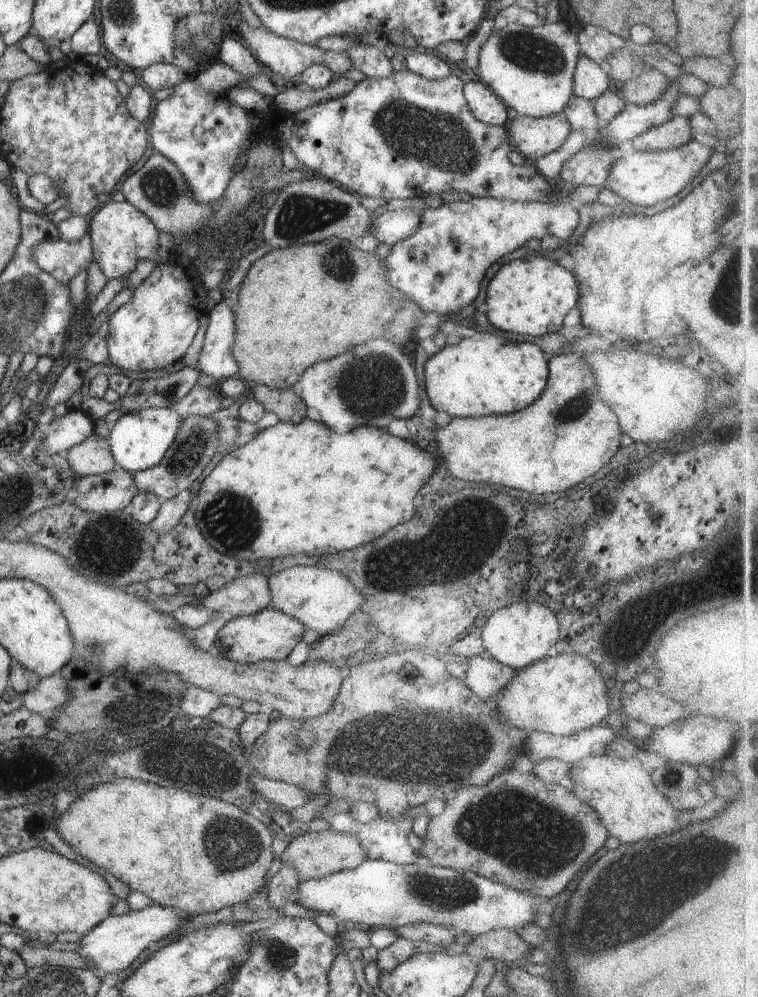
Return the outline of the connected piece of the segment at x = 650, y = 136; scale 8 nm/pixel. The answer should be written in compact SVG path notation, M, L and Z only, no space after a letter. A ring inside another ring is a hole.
M673 116L671 120L666 120L664 124L636 136L632 142L636 151L664 152L664 150L680 148L680 146L688 144L691 139L689 118Z

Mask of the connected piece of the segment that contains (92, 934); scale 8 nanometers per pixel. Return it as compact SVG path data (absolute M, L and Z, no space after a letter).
M158 904L142 910L129 911L124 915L108 915L79 940L82 950L77 953L84 956L93 966L92 970L100 976L120 972L128 968L150 944L157 943L158 940L180 929L185 924L187 916L192 914L185 914L182 909Z

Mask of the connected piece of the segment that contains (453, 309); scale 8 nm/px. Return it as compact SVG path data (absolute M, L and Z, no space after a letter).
M472 197L468 201L444 202L438 208L428 208L421 212L421 224L417 231L406 240L393 244L384 259L389 283L406 293L426 313L445 313L451 317L461 308L469 305L480 292L480 282L490 266L503 256L517 250L532 239L543 240L548 234L559 240L568 240L580 224L580 216L568 202L516 202L494 197Z

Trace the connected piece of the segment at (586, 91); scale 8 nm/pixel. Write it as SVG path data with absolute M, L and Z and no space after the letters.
M579 56L573 78L573 96L584 98L590 102L598 99L613 87L607 68L601 67L586 56Z

